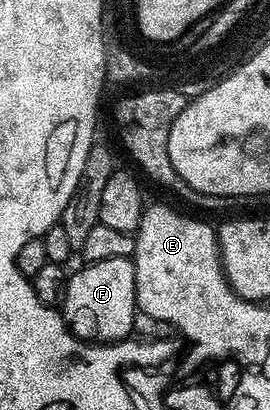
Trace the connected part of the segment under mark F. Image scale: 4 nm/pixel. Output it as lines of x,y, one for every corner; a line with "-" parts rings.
129,258
102,259
83,266
68,279
62,316
68,330
82,341
111,343
129,336
138,318
136,307
136,266

